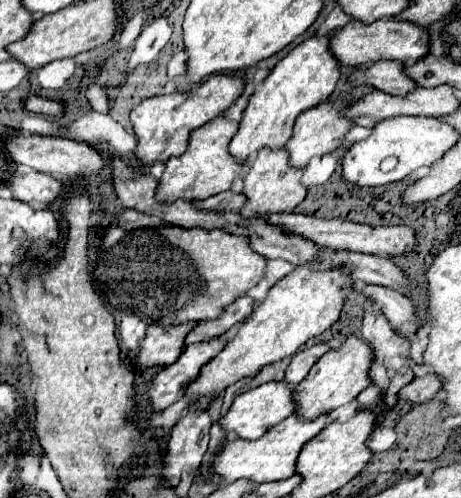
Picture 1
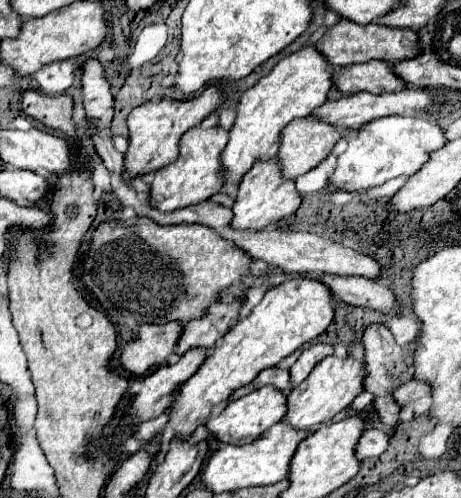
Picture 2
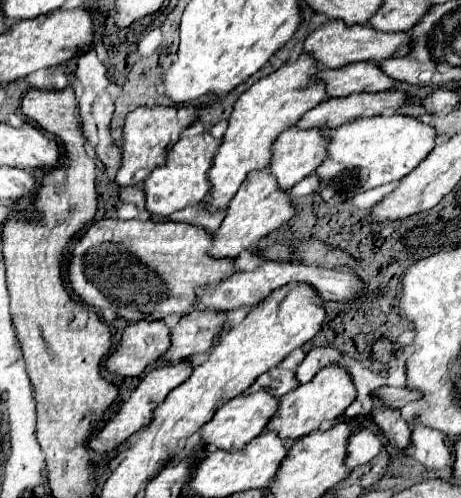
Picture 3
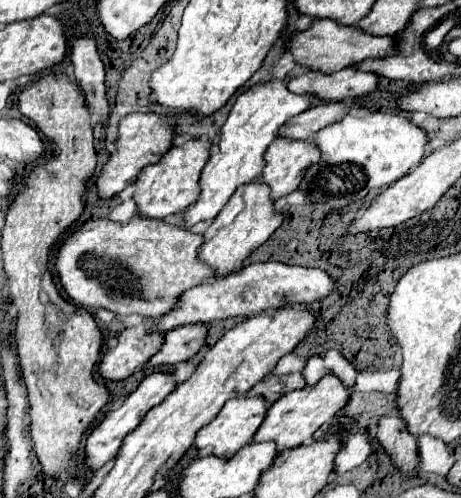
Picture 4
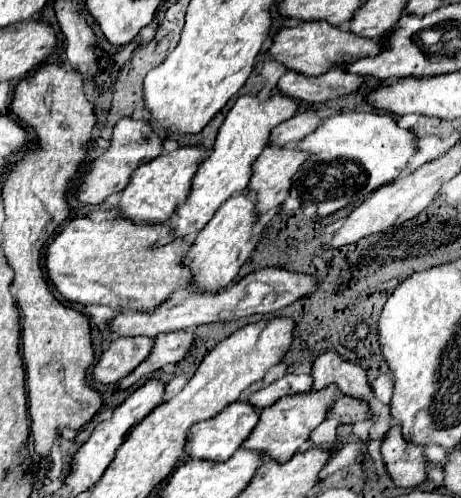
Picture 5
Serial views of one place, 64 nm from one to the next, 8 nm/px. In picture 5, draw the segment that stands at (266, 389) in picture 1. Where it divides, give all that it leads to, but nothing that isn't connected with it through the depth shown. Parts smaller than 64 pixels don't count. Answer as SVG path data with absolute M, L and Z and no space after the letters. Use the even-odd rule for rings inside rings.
M236 400L232 404L228 404L228 408L224 408L218 416L204 420L196 426L192 426L190 434L188 434L188 446L186 452L192 458L202 458L202 460L216 460L216 462L224 462L228 460L238 448L240 444L248 438L248 432L252 432L252 428L256 426L256 420L260 420L260 412L256 406L252 406L250 402L244 400Z

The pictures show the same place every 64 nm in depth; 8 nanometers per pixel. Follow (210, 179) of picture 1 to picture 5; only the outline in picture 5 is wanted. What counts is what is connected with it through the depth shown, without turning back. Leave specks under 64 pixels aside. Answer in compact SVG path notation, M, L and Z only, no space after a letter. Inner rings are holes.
M180 146L170 154L162 154L148 164L142 164L134 174L130 184L126 186L120 202L116 204L122 210L122 216L134 220L136 224L150 222L166 222L172 212L176 212L176 204L188 198L188 190L192 190L192 176L196 174L198 164L208 156L204 146Z

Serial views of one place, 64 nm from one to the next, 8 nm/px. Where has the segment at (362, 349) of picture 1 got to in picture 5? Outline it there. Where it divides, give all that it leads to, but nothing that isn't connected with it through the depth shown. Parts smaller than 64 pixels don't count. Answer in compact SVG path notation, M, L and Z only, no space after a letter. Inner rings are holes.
M328 388L328 392L304 392L304 396L284 396L284 400L278 400L272 404L272 408L264 408L260 414L260 422L248 436L248 440L242 444L242 448L258 450L264 452L268 458L286 462L290 460L298 450L302 450L308 440L312 430L328 418L328 408L336 402L336 392Z

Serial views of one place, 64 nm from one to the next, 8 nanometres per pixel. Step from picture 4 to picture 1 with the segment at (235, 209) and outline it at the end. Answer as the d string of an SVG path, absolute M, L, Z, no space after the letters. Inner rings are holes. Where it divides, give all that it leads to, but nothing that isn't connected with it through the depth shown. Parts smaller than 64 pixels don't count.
M262 148L244 174L244 194L248 196L248 204L242 208L242 218L284 212L298 206L308 192L308 188L302 184L302 176L304 168L292 168L292 164L288 164L288 152L284 152L284 148Z

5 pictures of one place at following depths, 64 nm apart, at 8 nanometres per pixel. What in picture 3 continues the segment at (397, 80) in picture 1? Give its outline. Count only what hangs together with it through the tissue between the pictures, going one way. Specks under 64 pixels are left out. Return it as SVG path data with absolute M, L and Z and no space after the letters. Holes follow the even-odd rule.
M374 62L348 64L340 70L320 70L328 96L350 96L354 92L384 92L394 88L394 80Z

